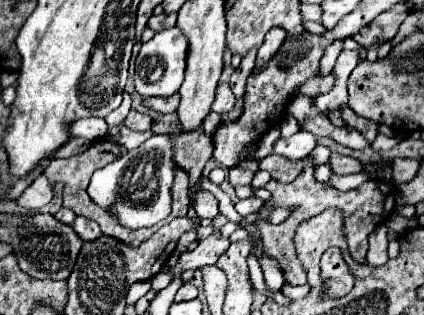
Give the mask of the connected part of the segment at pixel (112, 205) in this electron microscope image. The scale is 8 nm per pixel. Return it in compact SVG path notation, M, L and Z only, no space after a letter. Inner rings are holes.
M172 133L152 135L140 147L124 153L118 161L112 161L110 165L94 171L92 181L88 185L88 193L96 205L116 215L122 227L152 227L170 215L174 169L176 161L172 149Z

